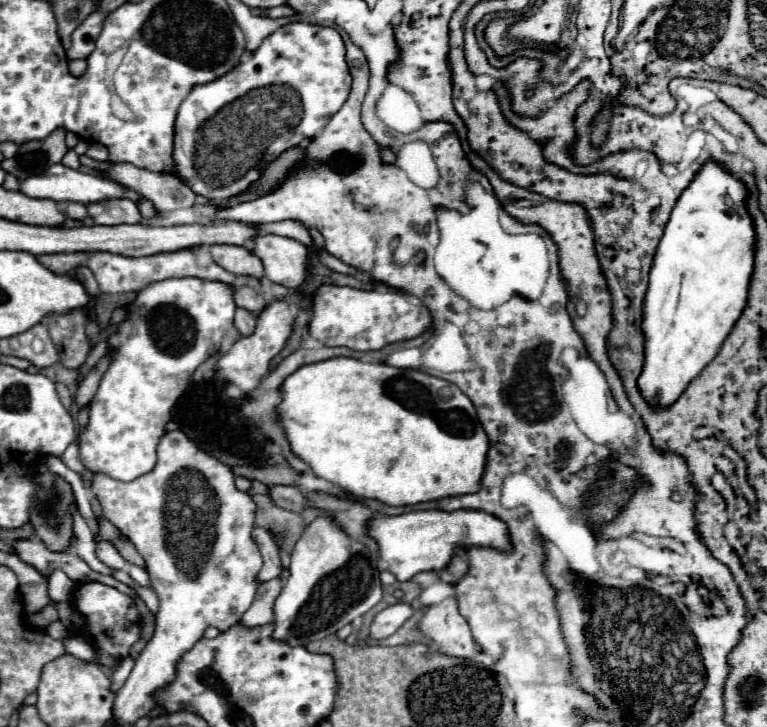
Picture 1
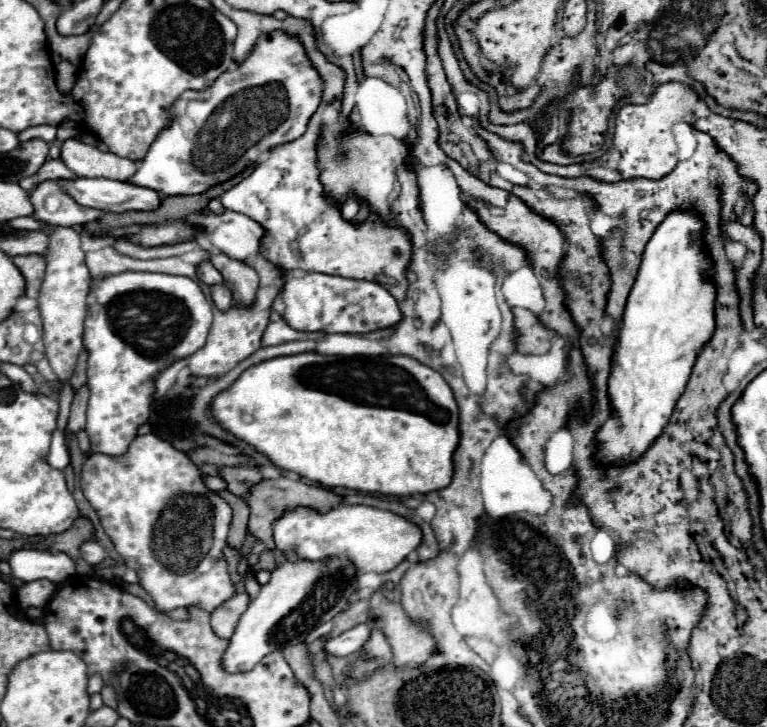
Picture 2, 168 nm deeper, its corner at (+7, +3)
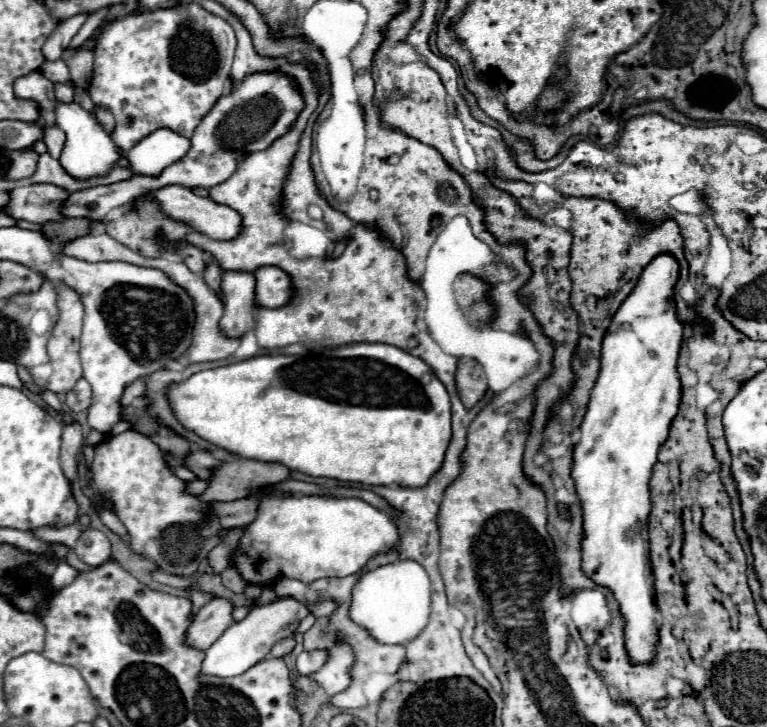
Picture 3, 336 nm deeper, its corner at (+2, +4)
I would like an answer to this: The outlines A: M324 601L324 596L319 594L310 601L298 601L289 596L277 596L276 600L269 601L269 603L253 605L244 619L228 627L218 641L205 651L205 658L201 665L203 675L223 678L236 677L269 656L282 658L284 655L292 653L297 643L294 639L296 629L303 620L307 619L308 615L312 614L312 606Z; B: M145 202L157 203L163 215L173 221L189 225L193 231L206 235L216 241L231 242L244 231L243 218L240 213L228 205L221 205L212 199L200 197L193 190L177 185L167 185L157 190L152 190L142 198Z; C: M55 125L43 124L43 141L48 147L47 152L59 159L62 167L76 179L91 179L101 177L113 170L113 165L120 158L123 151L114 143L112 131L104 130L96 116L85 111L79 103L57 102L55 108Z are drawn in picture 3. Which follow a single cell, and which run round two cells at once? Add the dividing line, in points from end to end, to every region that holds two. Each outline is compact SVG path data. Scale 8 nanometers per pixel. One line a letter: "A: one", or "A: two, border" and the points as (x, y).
A: two, border (293, 638), (289, 637), (280, 640), (271, 649), (271, 655)
B: one
C: two, border (56, 123), (65, 134), (65, 143), (59, 158)

